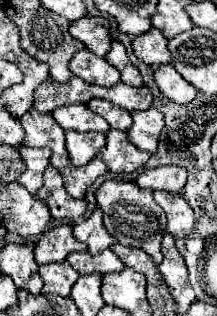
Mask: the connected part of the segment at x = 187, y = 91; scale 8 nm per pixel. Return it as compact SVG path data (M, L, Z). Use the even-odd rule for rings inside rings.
M171 64L155 68L155 82L159 86L159 92L165 94L175 104L189 104L197 94L195 86L185 82L183 76Z

